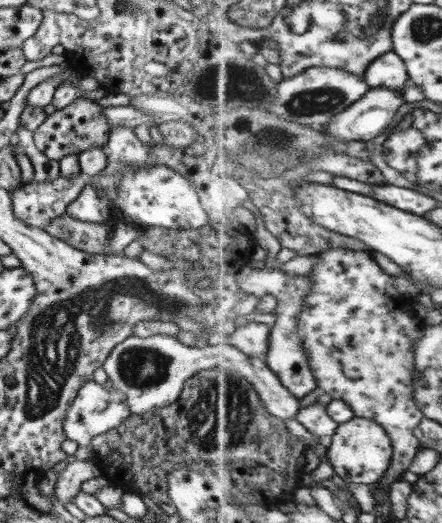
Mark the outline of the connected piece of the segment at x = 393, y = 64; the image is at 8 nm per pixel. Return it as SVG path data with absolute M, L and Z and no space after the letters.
M390 51L383 54L370 66L365 78L373 89L389 88L398 92L405 92L406 84L408 84L411 75L401 54Z

